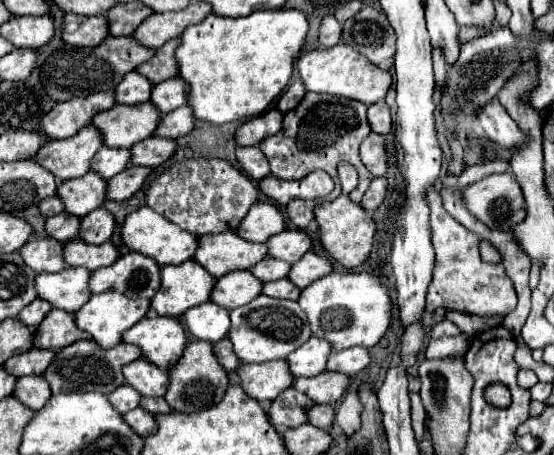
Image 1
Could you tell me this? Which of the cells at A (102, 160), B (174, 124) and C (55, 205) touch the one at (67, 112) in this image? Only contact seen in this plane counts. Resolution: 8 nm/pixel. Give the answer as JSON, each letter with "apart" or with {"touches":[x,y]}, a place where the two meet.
{"A":"apart","B":"apart","C":"apart"}

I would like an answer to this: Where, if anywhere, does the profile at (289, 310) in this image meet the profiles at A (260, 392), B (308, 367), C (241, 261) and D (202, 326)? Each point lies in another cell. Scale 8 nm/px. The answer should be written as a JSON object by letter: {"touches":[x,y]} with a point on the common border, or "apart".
{"A":{"touches":[263,362]},"B":{"touches":[298,347]},"C":"apart","D":{"touches":[229,324]}}

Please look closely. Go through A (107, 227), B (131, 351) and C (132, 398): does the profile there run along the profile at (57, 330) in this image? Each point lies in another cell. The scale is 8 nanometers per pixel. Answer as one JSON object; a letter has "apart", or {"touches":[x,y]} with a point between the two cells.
{"A":"apart","B":{"touches":[72,343]},"C":"apart"}

